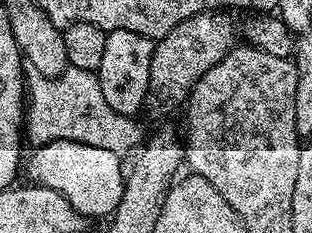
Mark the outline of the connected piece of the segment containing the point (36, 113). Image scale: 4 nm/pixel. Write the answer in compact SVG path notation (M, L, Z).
M68 65L66 69L60 70L53 78L43 78L36 70L28 69L25 74L25 138L26 141L31 141L32 147L44 146L50 142L57 140L69 140L70 142L80 142L81 144L89 144L93 148L109 148L109 152L123 156L126 155L126 150L134 151L136 147L144 141L145 131L135 123L136 119L131 116L124 116L113 112L113 108L109 108L109 103L105 101L105 96L101 92L101 84L99 83L99 75L94 70L86 70L85 68L77 68L76 66Z

